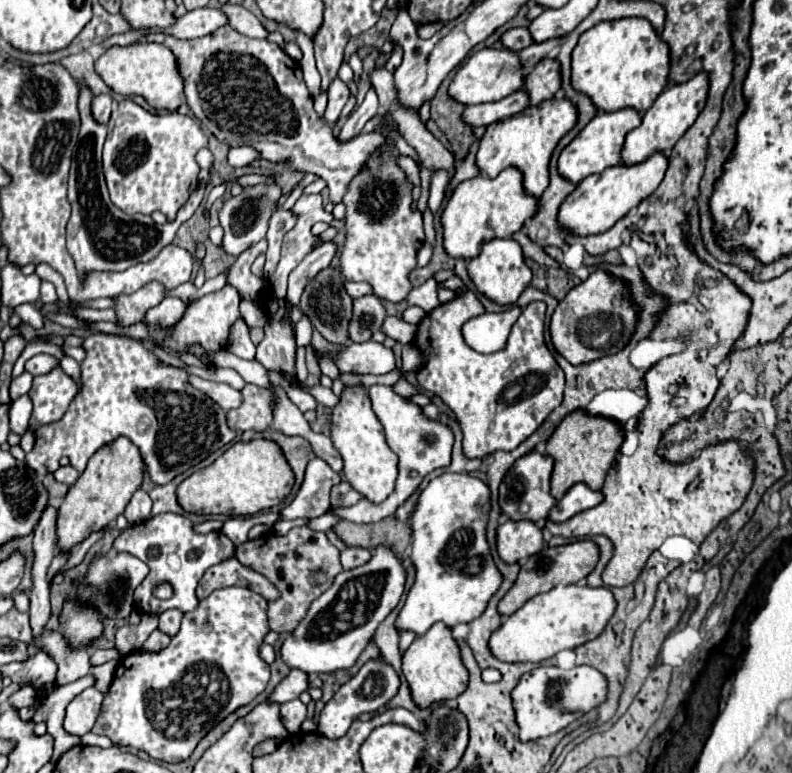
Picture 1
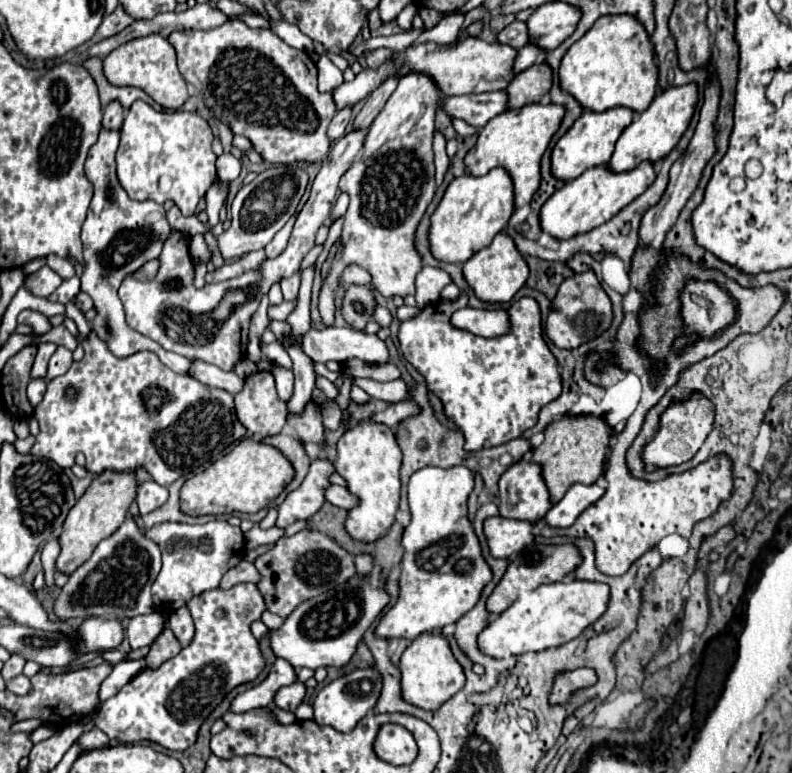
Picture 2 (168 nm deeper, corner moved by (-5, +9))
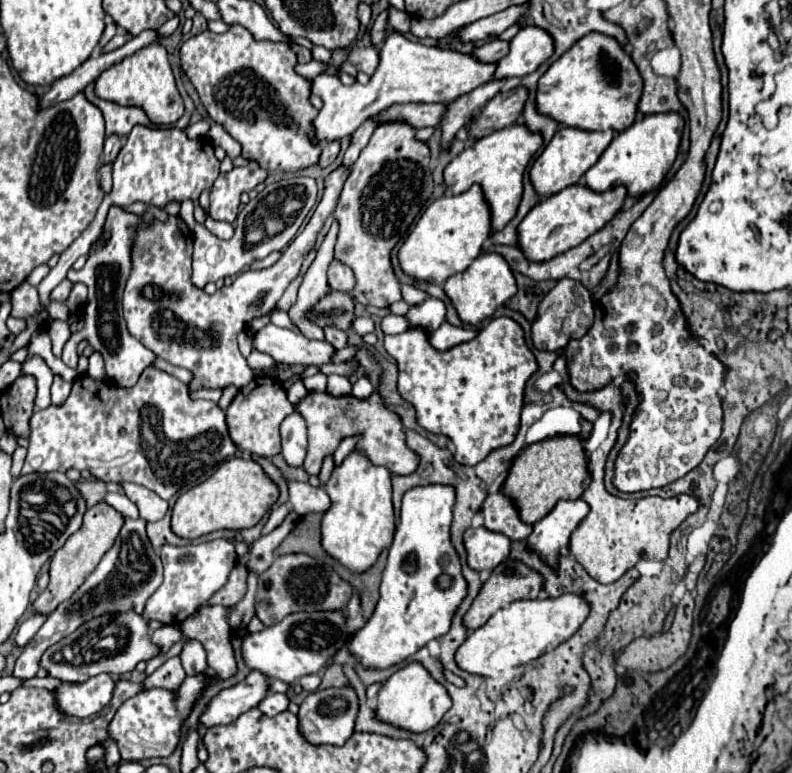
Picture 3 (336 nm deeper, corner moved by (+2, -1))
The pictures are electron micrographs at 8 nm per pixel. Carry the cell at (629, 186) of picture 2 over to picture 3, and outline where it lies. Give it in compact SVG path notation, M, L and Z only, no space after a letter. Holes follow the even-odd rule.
M582 183L570 185L556 195L542 199L538 205L534 205L528 211L528 215L516 227L518 247L528 257L528 261L548 261L548 259L580 245L580 241L588 239L592 233L600 231L620 211L626 197L628 197L628 193L626 193L626 187L622 187L622 185L614 187L610 191L604 191L604 193L594 193L592 189L588 189Z

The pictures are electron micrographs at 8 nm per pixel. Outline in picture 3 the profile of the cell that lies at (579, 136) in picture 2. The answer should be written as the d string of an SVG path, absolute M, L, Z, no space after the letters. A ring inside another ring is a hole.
M564 125L558 127L552 141L544 147L540 157L530 167L530 181L532 181L534 191L540 197L550 197L550 195L562 191L564 187L578 183L580 177L598 161L602 151L610 145L612 137L614 137L612 129L608 129L608 131L580 131L580 129L572 129L572 127L564 127Z

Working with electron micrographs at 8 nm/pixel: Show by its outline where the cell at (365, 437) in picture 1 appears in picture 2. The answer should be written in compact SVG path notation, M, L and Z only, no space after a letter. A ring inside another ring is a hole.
M361 421L353 425L337 441L335 469L347 481L347 489L359 497L359 505L349 511L345 523L347 533L359 541L375 541L383 537L395 521L401 491L401 451L393 431L387 425L373 421Z

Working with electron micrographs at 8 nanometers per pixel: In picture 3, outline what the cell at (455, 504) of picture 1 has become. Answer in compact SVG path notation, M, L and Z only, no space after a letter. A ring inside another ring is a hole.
M426 485L414 487L404 493L400 523L396 527L394 543L388 553L388 563L382 575L380 599L368 623L348 641L348 651L358 659L364 669L388 669L406 661L428 641L442 637L450 629L450 621L466 597L468 585L460 571L460 559L450 543L450 523L454 507L454 489L448 485Z

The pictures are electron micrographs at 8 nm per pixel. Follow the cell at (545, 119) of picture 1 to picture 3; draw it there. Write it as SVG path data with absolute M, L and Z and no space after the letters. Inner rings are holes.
M518 123L512 127L504 127L494 131L488 137L478 139L474 145L468 145L458 157L454 157L444 169L444 185L448 195L460 195L468 191L474 183L482 187L484 199L490 207L490 231L496 233L504 229L504 225L516 215L520 197L522 197L522 175L532 159L532 155L540 149L542 137L532 133L526 125Z

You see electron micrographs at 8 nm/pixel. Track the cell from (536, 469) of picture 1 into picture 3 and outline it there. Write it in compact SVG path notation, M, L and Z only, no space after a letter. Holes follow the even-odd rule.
M500 491L486 497L482 505L482 517L486 529L502 533L510 537L510 541L524 541L532 533L532 525L520 521L514 503Z

